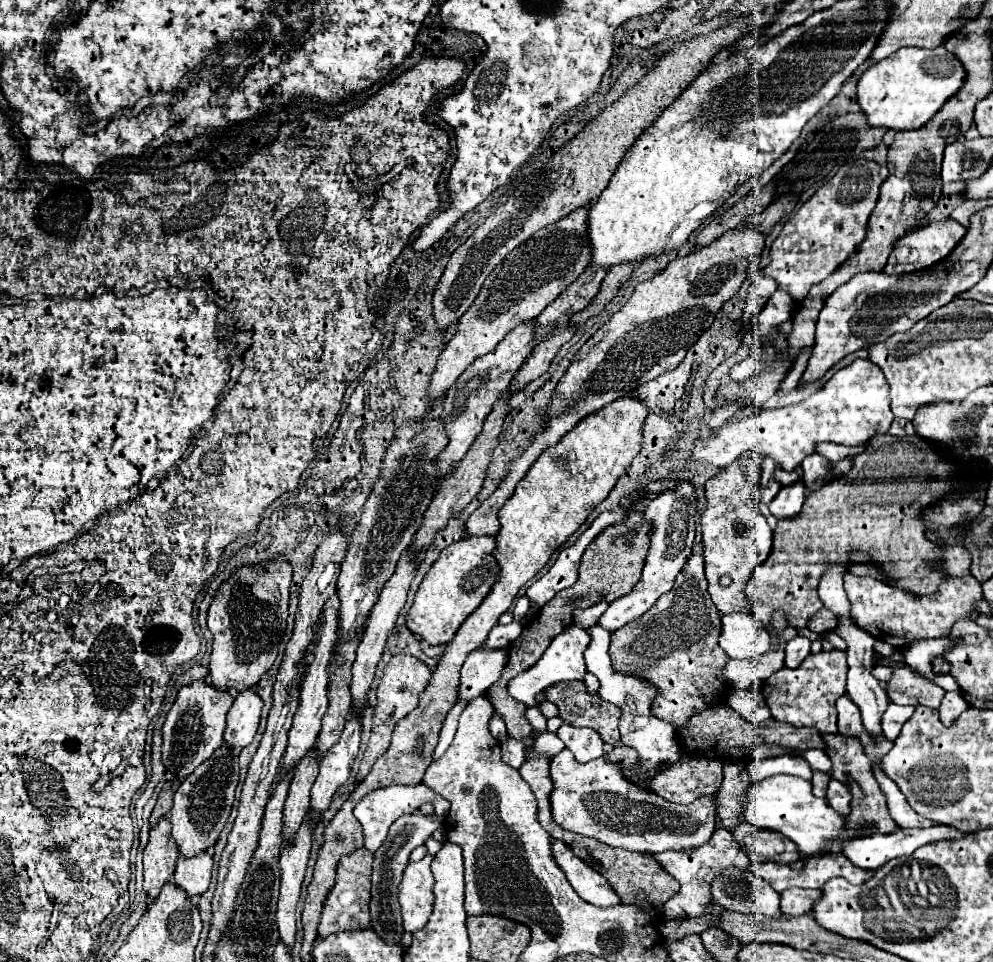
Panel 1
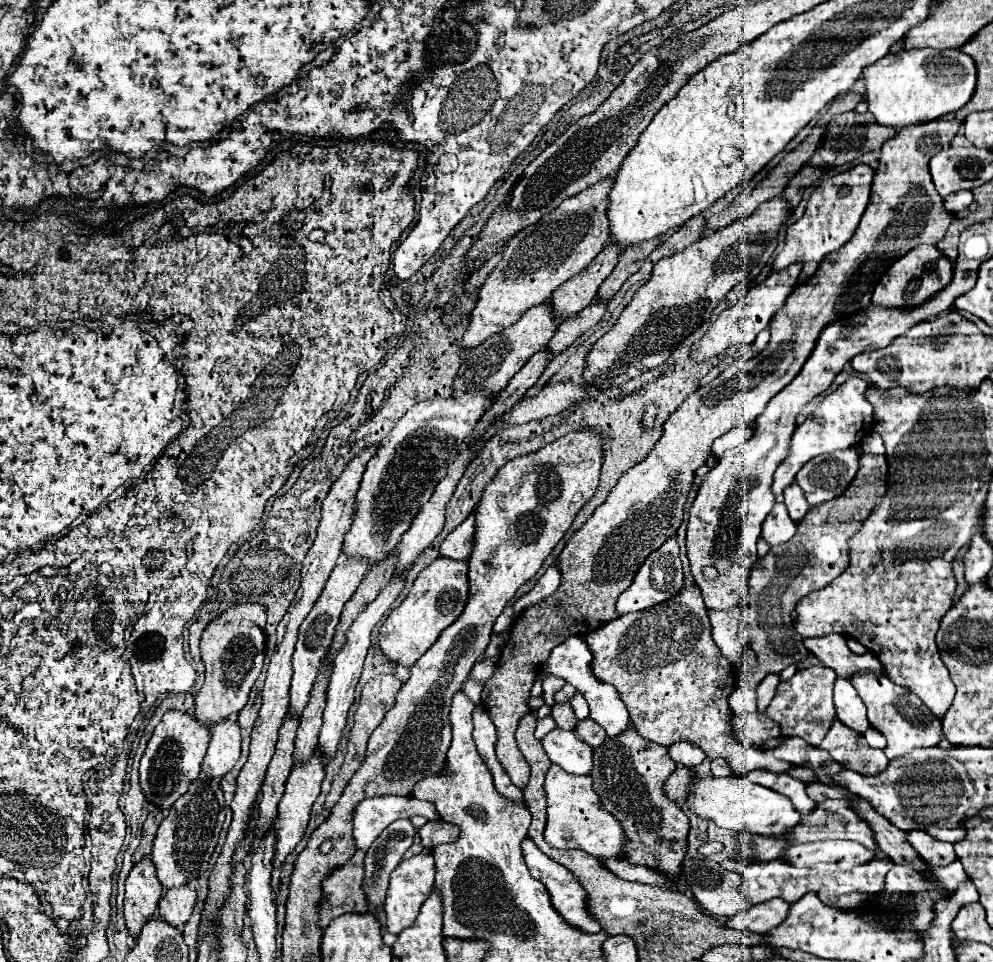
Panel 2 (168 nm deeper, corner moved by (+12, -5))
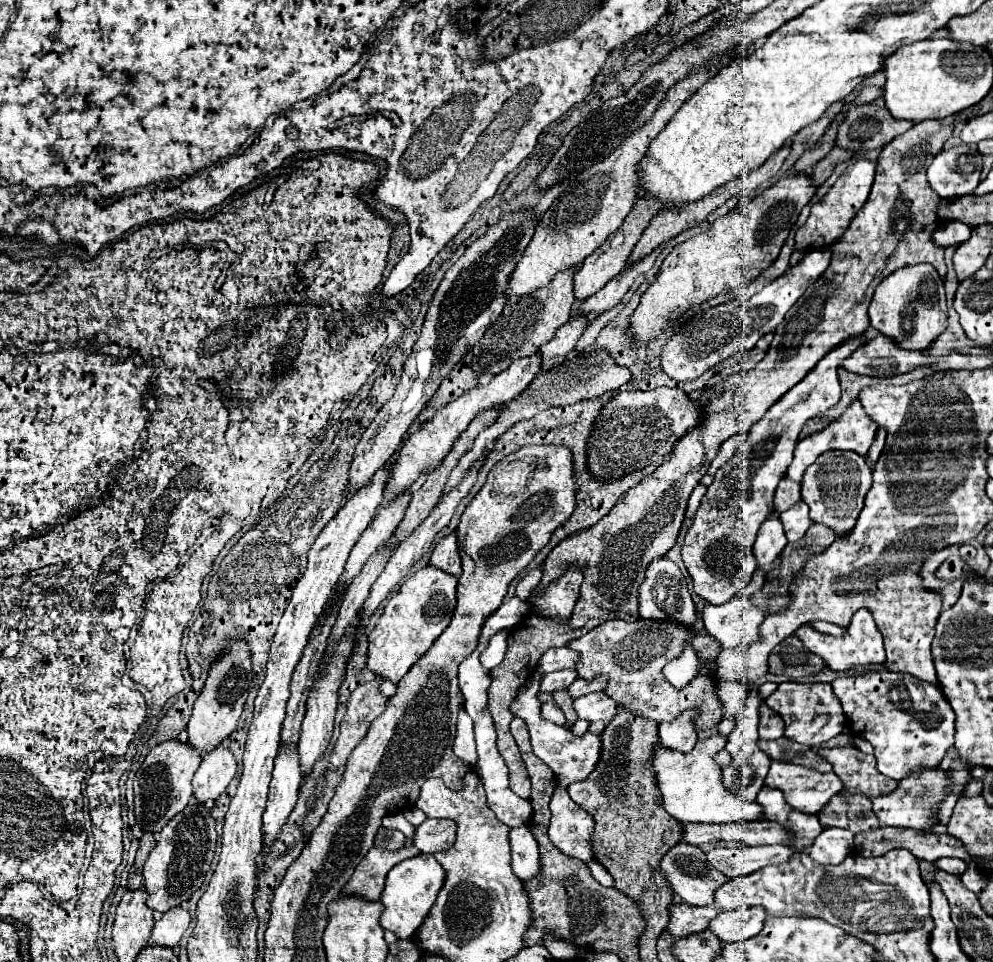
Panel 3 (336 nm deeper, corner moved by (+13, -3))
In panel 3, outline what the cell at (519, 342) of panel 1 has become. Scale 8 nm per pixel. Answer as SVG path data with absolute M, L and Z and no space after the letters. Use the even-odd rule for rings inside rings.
M579 267L575 269L563 269L563 273L557 273L553 277L553 281L549 281L543 289L535 289L535 293L529 293L527 297L519 297L519 301L511 301L507 303L503 315L485 331L483 339L479 343L475 343L473 347L473 369L477 373L489 373L489 375L497 375L501 371L505 371L515 359L521 357L529 357L533 353L537 353L537 349L551 341L551 337L555 337L555 331L565 325L571 319L571 307L577 301L573 295L573 275L579 271Z

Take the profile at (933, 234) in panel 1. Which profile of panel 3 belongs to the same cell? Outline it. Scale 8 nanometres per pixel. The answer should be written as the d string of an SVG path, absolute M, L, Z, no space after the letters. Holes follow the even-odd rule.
M911 265L891 273L877 289L869 305L869 321L879 333L901 349L927 351L947 329L947 307L943 279L931 265Z

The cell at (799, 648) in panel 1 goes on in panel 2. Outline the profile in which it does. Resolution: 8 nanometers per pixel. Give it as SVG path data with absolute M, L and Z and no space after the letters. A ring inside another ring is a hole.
M768 673L764 677L764 681L758 685L756 695L758 695L758 711L764 713L764 709L768 707L768 703L772 701L772 695L776 691L776 685L780 683L780 673Z

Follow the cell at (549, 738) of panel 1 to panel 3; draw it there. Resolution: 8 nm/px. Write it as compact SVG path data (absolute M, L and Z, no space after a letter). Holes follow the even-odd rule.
M553 699L547 701L547 703L543 703L541 713L543 713L543 717L547 717L549 721L553 721L555 725L565 725L565 715L563 715L563 711L555 705Z

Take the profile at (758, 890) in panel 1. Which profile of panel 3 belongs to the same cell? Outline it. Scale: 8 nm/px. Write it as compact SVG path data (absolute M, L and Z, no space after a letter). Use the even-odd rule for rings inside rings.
M683 841L665 853L659 869L663 871L665 881L669 881L673 895L677 895L681 901L687 901L689 905L709 905L713 901L715 889L727 881L723 877L723 873L717 873L711 867L711 863L707 861L707 855L701 847L695 847L695 845L683 843Z

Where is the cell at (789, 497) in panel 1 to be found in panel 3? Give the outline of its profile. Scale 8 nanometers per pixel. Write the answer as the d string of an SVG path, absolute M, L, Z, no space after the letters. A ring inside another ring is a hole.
M771 513L769 519L761 525L761 531L753 545L757 567L767 569L771 563L775 563L781 551L785 549L785 545L787 545L787 537L779 519L779 513Z

